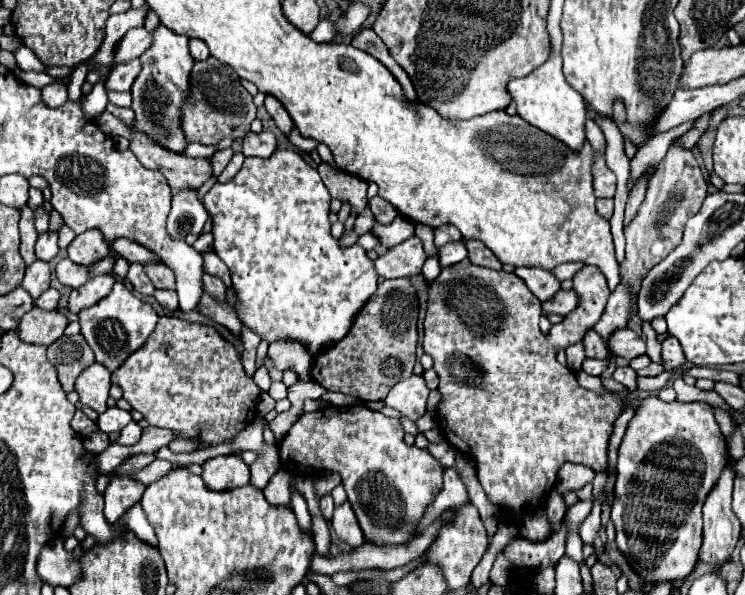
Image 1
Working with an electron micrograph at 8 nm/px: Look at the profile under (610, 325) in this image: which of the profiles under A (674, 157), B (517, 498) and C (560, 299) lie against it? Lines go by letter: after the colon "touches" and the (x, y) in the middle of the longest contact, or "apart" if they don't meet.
A: touches (628, 289)
B: touches (602, 313)
C: apart

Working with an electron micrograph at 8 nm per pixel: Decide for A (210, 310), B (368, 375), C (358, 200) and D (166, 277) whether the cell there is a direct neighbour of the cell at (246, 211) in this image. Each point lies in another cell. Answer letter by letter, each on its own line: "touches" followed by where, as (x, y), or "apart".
A: touches (237, 316)
B: touches (351, 324)
C: touches (324, 183)
D: apart

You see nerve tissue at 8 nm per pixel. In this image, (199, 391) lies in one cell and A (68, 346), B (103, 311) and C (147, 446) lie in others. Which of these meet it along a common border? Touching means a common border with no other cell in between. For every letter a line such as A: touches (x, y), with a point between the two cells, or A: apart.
A: apart
B: touches (140, 347)
C: touches (165, 428)

